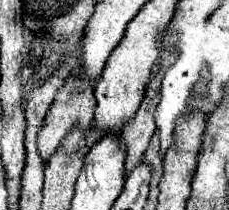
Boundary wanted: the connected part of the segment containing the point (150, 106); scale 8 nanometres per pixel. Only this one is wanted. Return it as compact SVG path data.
M167 62L161 70L157 70L151 76L151 82L147 86L145 98L143 98L137 114L121 130L121 140L127 146L127 162L125 162L127 172L133 170L133 166L139 164L139 158L147 150L147 144L149 144L155 128L157 128L155 126L155 110L157 110L157 104L159 104L159 98L161 98L159 96L159 90L161 90L159 86L161 86L161 78L163 78L163 72L165 72L167 66L171 66L171 62Z

